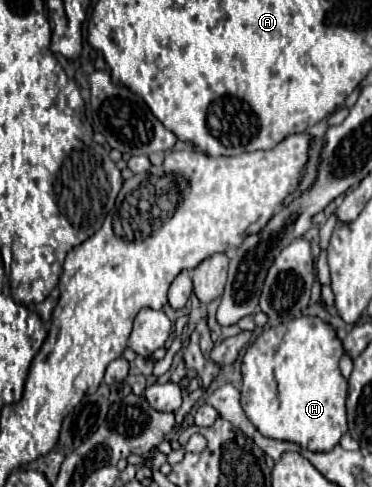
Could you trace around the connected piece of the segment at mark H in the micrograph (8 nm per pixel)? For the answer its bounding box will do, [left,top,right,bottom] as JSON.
[242,317,348,451]

